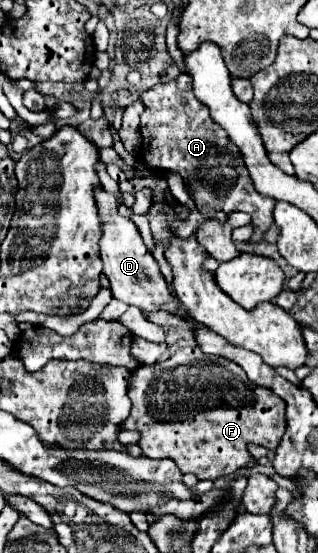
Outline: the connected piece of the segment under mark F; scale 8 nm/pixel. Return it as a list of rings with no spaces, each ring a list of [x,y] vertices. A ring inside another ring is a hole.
[[[183,348],[183,350],[177,350],[177,354],[173,354],[165,362],[157,362],[157,364],[151,364],[151,366],[139,366],[131,374],[131,380],[129,380],[129,398],[133,402],[133,408],[131,408],[129,418],[119,424],[119,430],[139,432],[139,436],[141,436],[139,438],[139,448],[143,450],[143,454],[147,458],[171,458],[183,474],[193,472],[199,480],[215,480],[219,476],[227,476],[227,474],[237,472],[239,468],[243,468],[245,464],[249,464],[253,460],[253,456],[249,454],[249,448],[247,448],[249,444],[257,444],[257,446],[265,446],[269,450],[275,450],[279,446],[281,438],[283,438],[283,432],[285,432],[285,404],[279,396],[275,396],[269,388],[251,384],[251,380],[247,380],[247,374],[235,362],[231,362],[227,358],[219,358],[219,356],[207,356],[199,348]]]

